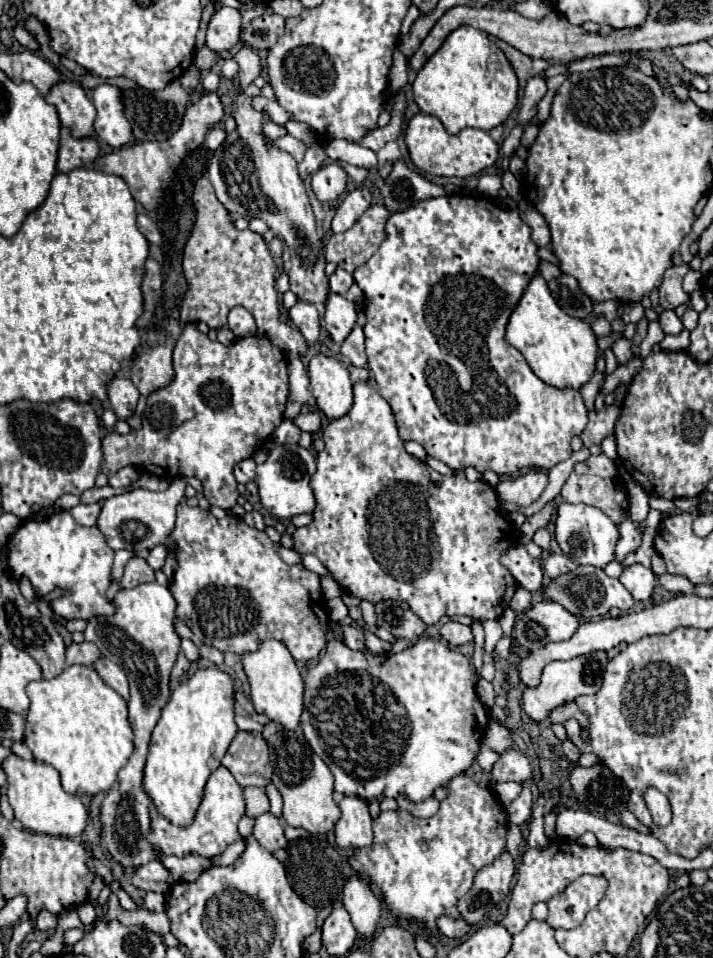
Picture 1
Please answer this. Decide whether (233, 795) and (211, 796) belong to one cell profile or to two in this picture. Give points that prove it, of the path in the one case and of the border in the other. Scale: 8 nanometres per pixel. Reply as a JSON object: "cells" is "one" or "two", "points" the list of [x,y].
{"cells":"one","points":[[235,797],[225,803]]}

